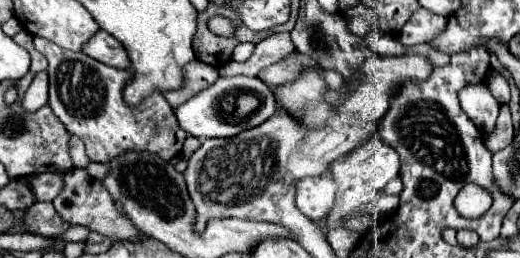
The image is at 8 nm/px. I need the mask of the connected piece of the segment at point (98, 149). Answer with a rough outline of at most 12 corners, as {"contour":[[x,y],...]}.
{"contour":[[33,37],[49,107],[87,157],[181,153],[161,93],[123,101],[131,73]]}

